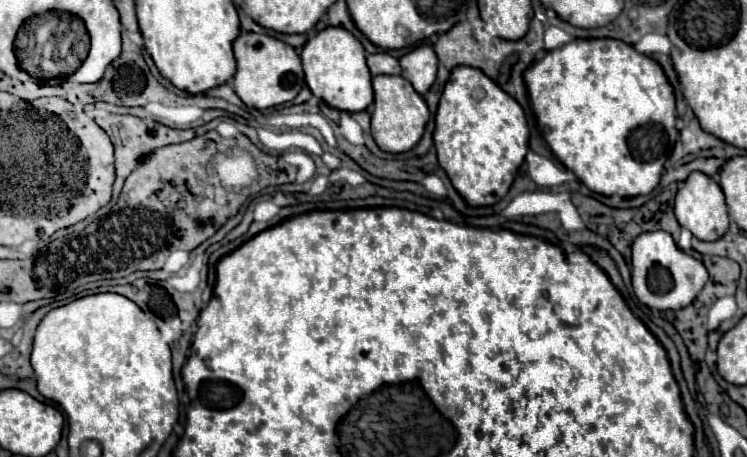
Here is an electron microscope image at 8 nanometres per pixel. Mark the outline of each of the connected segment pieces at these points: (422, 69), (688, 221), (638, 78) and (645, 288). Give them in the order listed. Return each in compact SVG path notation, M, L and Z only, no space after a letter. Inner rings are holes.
M420 45L412 49L400 59L400 65L402 65L402 77L406 77L414 85L414 89L418 89L418 93L424 95L432 87L436 79L438 59L430 45Z
M692 173L684 181L684 185L678 189L674 215L680 223L680 227L688 229L700 241L716 241L718 237L722 237L728 231L728 225L730 225L724 193L718 187L718 183L712 181L710 177L706 177L704 173Z
M574 39L554 51L548 51L544 59L536 61L532 67L526 69L524 73L524 81L526 81L526 87L528 87L528 95L530 95L530 101L532 101L532 109L538 117L538 123L544 127L544 141L550 145L550 149L554 151L554 155L570 169L574 171L574 175L594 193L600 193L600 195L620 195L620 197L638 197L638 195L648 195L652 193L658 183L660 183L660 175L662 175L662 169L664 169L664 163L674 147L674 141L678 137L678 129L676 129L676 103L674 103L674 93L672 93L672 87L662 71L662 67L634 51L632 45L624 43L624 41L618 41L618 39Z
M666 231L642 233L632 243L632 287L636 297L658 311L688 307L708 281L706 267L694 257L678 249L672 235Z

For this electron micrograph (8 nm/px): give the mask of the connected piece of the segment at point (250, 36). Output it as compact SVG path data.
M242 33L234 41L234 57L238 63L236 75L232 79L236 95L254 109L268 109L292 101L300 89L306 85L300 55L296 49L280 39L258 33Z

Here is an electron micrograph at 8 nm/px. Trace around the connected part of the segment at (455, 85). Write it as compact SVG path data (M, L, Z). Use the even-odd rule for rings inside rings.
M458 67L452 71L436 111L434 147L440 167L470 207L494 205L508 193L528 153L528 139L524 111L508 93L480 69Z

